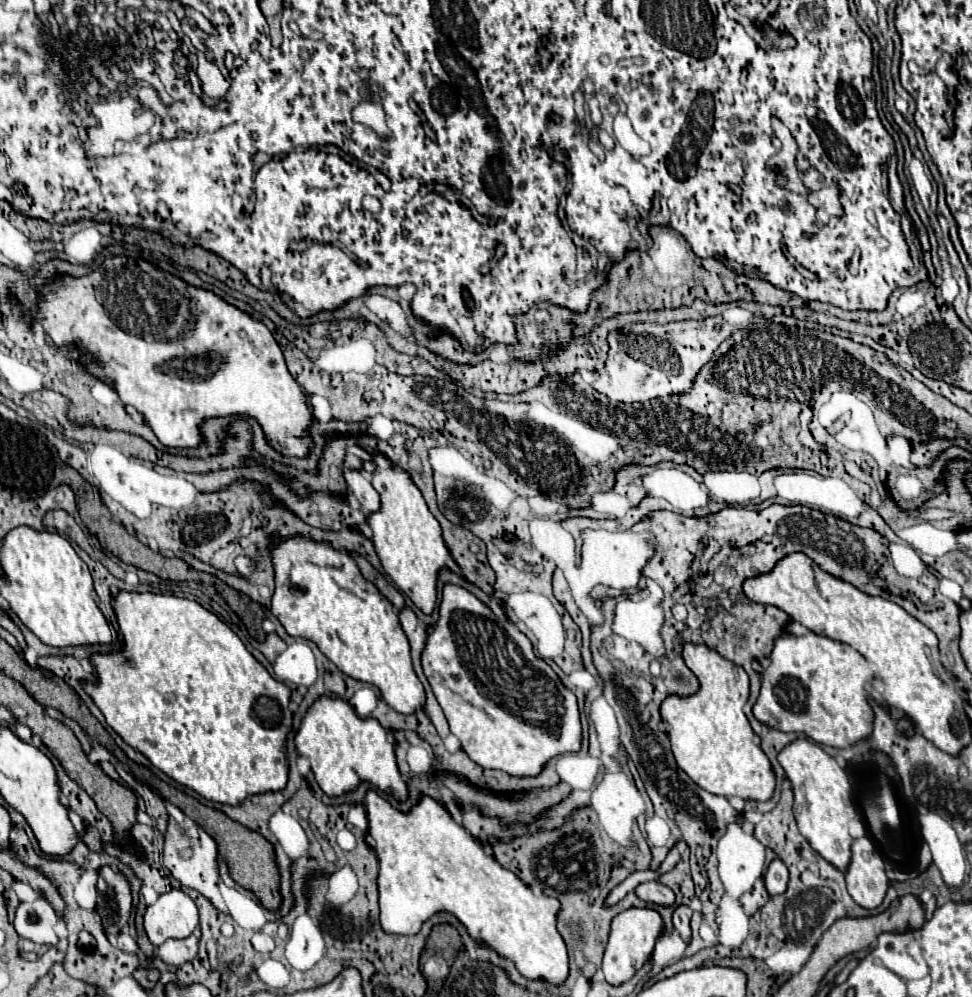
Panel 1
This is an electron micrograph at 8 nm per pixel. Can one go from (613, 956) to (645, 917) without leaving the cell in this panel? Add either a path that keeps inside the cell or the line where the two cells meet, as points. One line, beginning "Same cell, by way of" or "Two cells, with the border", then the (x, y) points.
Same cell, by way of (621, 933)

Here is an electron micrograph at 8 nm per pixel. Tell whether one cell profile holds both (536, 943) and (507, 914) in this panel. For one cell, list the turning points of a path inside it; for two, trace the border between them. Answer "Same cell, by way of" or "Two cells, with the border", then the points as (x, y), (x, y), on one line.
Same cell, by way of (525, 935)

